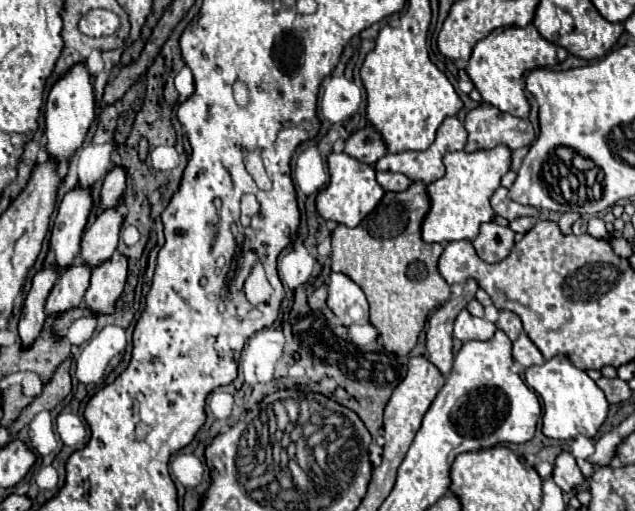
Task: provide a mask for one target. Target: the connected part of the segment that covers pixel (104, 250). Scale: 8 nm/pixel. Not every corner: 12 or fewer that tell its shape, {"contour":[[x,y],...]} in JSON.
{"contour":[[105,210],[83,234],[81,262],[97,268],[117,252],[123,220]]}

